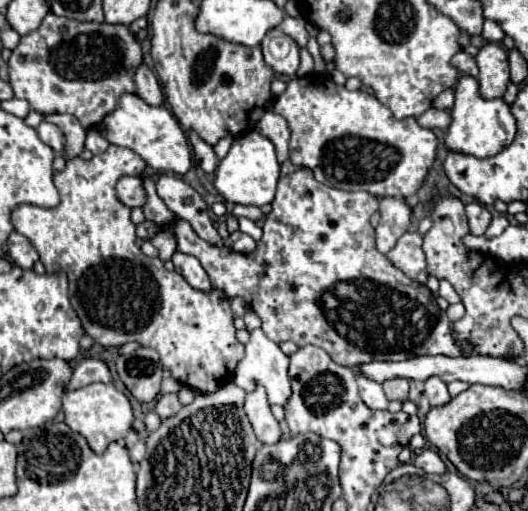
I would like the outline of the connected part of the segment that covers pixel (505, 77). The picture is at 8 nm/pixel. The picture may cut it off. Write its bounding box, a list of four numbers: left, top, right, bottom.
[475,43,509,99]

